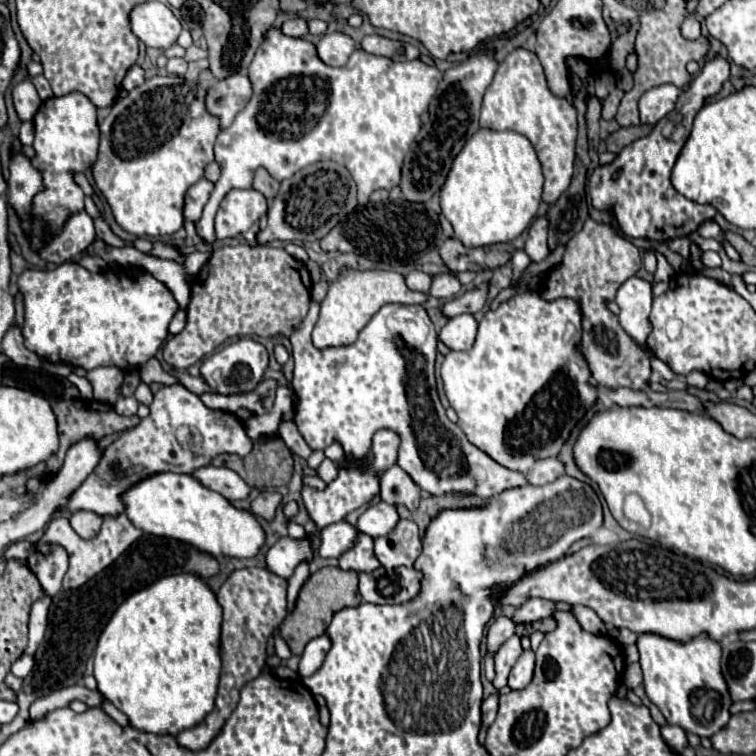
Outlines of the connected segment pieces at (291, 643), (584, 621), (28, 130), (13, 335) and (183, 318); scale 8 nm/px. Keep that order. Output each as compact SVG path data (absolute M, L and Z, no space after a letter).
M325 566L325 568L317 570L315 574L311 574L309 580L299 590L295 608L283 620L283 624L279 628L279 636L287 642L287 646L291 648L293 654L303 654L305 644L311 638L321 636L325 632L327 620L331 620L333 612L337 612L339 608L345 608L345 606L359 606L359 604L361 604L361 596L357 590L357 572L341 570L335 566Z
M571 606L573 610L573 616L577 618L577 622L585 628L585 631L588 631L592 634L602 634L607 630L607 626L605 626L605 622L603 620L599 620L599 616L595 614L595 612L591 612L591 608L583 608L583 606Z
M32 121L23 122L19 131L18 139L24 146L32 145L34 140L34 127Z
M15 290L15 322L13 326L7 330L7 334L3 336L1 348L3 352L17 364L17 366L25 366L25 368L39 368L43 364L43 360L39 360L35 354L27 352L27 348L23 346L23 336L21 336L21 324L23 324L23 294L19 290Z
M177 310L177 314L173 316L171 324L169 324L169 334L175 336L179 334L183 328L185 328L185 322L187 322L187 312L185 310Z

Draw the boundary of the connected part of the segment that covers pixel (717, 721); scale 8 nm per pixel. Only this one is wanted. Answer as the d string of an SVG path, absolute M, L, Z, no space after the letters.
M639 634L637 648L641 654L641 668L643 668L643 686L649 700L663 712L669 724L679 724L683 730L689 730L697 736L709 738L719 732L729 720L729 706L731 698L727 692L727 684L721 676L721 644L711 640L707 634L699 634L687 642L669 640L659 634Z

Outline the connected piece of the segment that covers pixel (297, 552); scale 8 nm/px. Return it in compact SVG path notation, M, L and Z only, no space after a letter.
M279 538L267 552L265 564L267 570L289 580L293 576L295 566L301 560L311 560L313 550L309 548L309 540L291 540L291 538Z

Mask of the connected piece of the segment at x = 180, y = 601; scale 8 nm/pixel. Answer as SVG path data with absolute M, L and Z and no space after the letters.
M173 574L159 578L151 586L131 594L115 610L107 626L103 628L95 648L95 680L99 692L129 716L133 728L141 728L153 734L171 732L177 734L183 728L195 726L213 708L217 694L221 658L219 658L219 634L221 634L221 606L215 592L197 574Z

